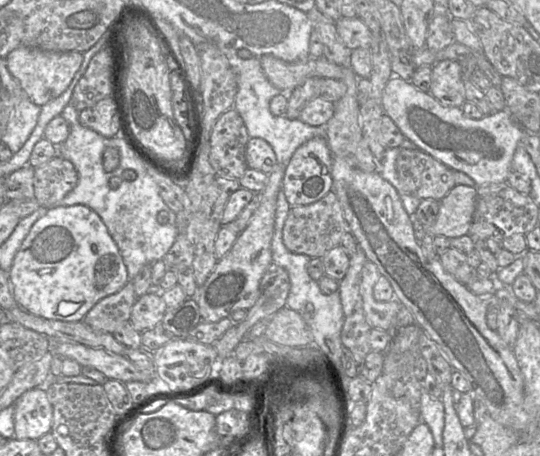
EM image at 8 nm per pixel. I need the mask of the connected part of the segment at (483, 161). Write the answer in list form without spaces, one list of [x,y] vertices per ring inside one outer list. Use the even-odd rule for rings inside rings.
[[[392,76],[387,82],[382,107],[406,139],[451,169],[467,174],[477,186],[506,182],[523,134],[508,111],[471,119],[465,116],[461,107],[443,105],[429,92],[420,91],[411,81],[399,76]]]

